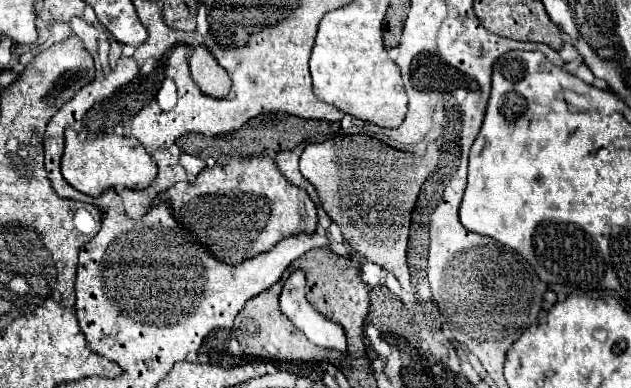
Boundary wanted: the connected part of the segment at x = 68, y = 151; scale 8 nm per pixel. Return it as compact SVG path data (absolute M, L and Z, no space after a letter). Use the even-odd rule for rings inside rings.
M67 128L65 150L61 158L61 172L63 172L63 178L75 190L89 196L99 196L105 188L113 188L117 184L133 188L133 190L147 188L157 176L157 164L137 138L105 134L101 138L81 140L73 128Z

